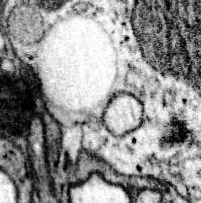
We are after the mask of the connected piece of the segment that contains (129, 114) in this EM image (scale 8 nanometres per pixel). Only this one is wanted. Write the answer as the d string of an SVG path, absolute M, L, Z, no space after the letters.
M121 93L107 105L103 121L113 135L125 135L141 123L141 103L135 97Z

